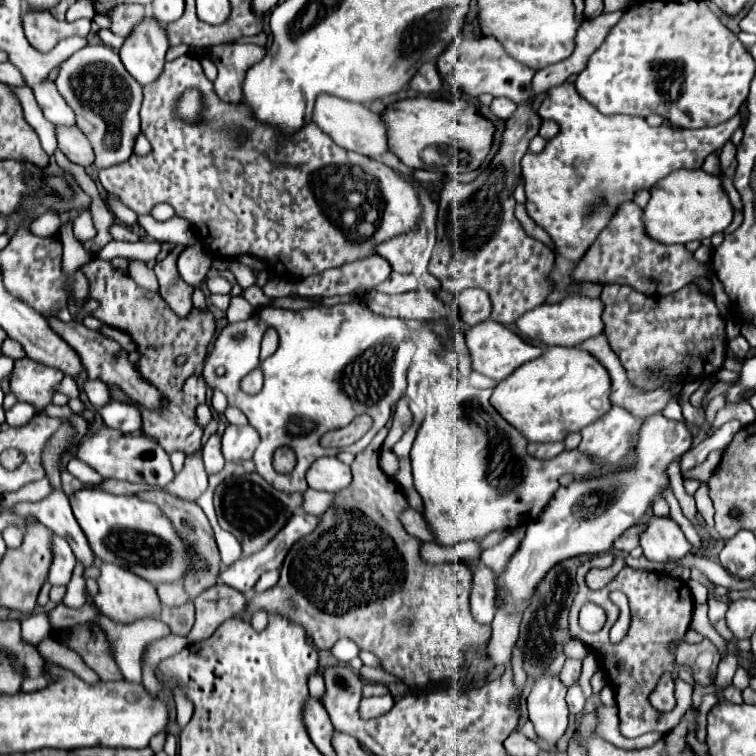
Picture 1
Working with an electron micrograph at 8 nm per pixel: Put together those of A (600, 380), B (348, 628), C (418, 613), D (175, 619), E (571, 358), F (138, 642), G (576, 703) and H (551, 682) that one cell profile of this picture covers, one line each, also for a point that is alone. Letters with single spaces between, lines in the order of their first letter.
A E
B C
D
F
G
H

